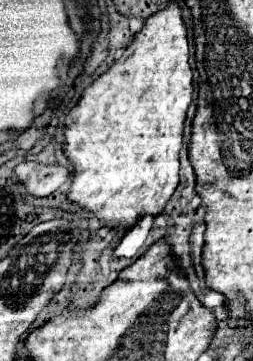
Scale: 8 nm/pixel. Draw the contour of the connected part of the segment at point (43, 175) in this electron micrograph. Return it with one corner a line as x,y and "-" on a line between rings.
20,163
16,167
16,175
20,183
26,185
28,193
34,197
52,195
62,183
70,179
70,171
60,165
44,165
44,163

